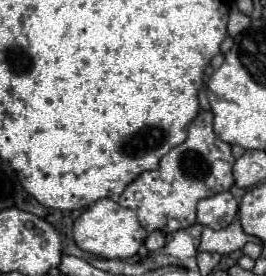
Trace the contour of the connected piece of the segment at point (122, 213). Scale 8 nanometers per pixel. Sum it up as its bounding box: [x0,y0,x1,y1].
[74,198,146,258]

